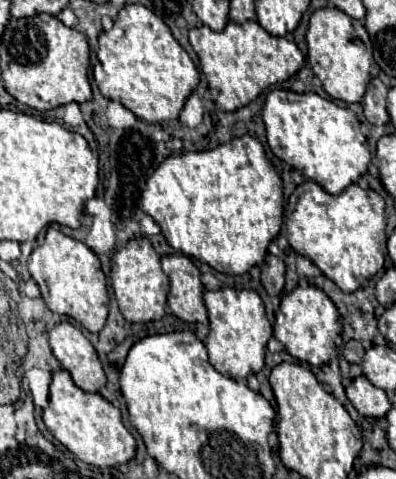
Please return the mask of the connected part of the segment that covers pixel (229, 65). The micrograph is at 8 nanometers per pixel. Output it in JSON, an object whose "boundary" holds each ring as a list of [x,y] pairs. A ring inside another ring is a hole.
{"boundary":[[[255,20],[243,24],[229,22],[221,32],[213,32],[209,26],[199,26],[189,30],[189,42],[199,56],[201,70],[209,80],[215,104],[225,112],[243,108],[271,84],[285,82],[295,76],[305,64],[305,58],[295,42],[269,34]]]}

